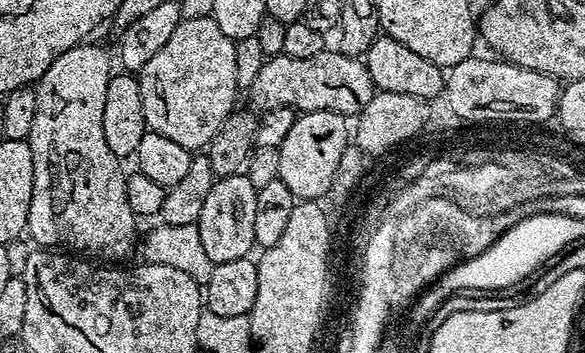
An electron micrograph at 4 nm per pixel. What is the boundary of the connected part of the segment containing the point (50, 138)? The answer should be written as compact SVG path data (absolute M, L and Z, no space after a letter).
M92 44L62 52L34 86L38 113L27 139L34 156L34 192L26 234L37 247L63 248L116 264L138 246L138 219L126 200L128 180L125 171L120 171L121 159L110 152L102 132L102 108L114 58L102 47L88 45Z

